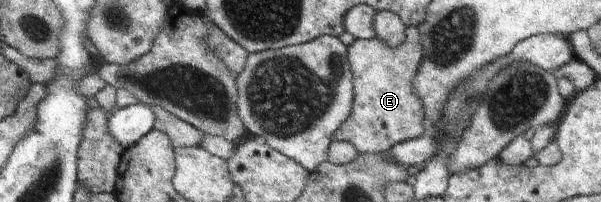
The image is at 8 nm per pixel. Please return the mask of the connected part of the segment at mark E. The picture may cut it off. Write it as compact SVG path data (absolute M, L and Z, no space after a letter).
M407 27L404 43L397 48L391 48L378 38L355 40L347 48L348 61L353 73L353 108L350 117L333 133L333 141L348 142L361 154L380 154L400 142L426 135L424 106L418 94L415 94L413 86L413 77L424 57L420 30L417 27Z

